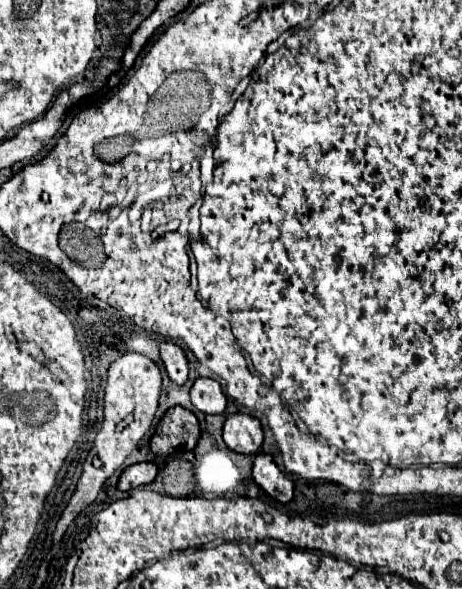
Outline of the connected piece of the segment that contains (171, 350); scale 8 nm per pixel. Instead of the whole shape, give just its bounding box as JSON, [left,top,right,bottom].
[160,342,188,386]

